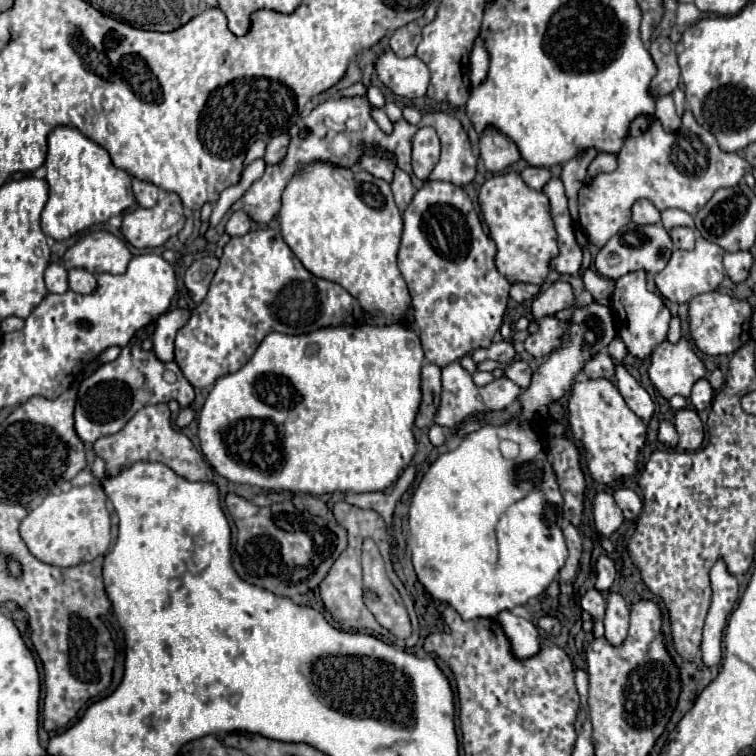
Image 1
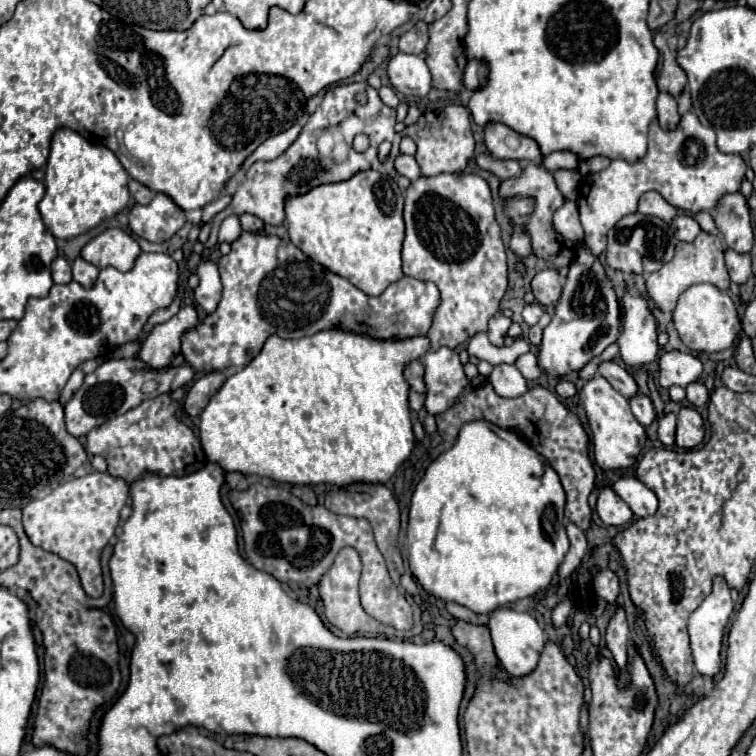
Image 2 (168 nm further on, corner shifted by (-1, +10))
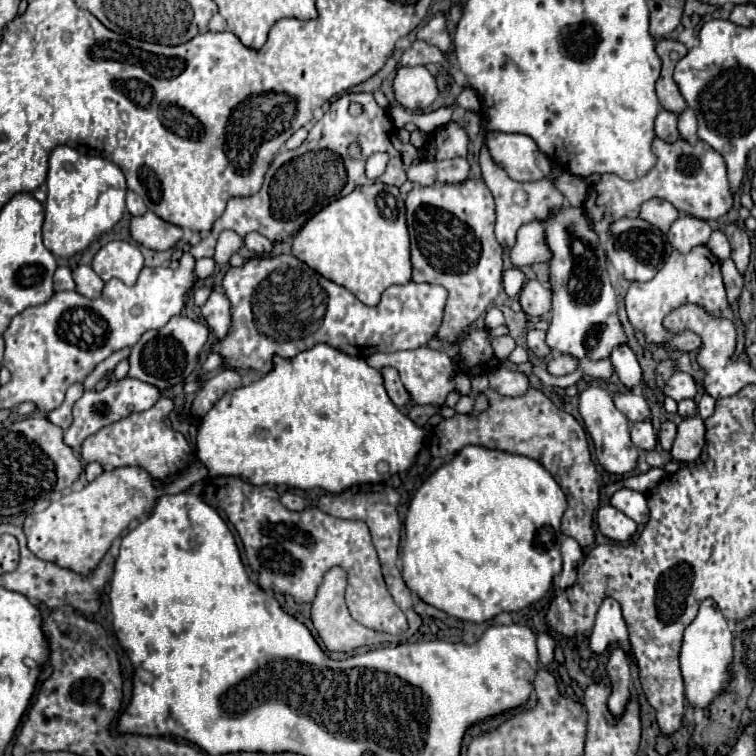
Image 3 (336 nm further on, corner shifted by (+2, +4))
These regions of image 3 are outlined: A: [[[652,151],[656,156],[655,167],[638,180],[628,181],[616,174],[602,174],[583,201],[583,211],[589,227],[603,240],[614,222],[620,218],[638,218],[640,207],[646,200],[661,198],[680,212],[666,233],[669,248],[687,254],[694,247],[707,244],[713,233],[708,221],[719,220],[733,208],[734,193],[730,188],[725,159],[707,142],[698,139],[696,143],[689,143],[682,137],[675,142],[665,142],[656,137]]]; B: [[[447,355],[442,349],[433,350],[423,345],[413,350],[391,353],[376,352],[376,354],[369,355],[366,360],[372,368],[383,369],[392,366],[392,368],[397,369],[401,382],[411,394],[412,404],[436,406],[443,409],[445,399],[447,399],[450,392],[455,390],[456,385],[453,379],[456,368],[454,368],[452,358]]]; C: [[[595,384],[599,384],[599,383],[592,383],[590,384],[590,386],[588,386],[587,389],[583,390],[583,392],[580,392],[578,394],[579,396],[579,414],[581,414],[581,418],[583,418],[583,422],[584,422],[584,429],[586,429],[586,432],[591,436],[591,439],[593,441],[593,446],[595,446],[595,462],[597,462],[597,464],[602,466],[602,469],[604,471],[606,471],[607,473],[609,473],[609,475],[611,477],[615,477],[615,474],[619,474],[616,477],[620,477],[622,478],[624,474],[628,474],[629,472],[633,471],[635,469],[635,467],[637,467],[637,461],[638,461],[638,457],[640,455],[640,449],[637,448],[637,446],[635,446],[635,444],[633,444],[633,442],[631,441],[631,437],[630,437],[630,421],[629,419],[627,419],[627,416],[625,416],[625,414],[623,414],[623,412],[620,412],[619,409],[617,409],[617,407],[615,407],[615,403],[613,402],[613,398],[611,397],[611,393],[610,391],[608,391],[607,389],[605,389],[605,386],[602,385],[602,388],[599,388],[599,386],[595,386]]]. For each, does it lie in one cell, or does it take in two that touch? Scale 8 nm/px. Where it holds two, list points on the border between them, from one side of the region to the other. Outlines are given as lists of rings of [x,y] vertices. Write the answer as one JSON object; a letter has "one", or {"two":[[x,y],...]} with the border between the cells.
{"A":{"two":[[680,213],[688,213],[707,221]]},"B":"one","C":"one"}

